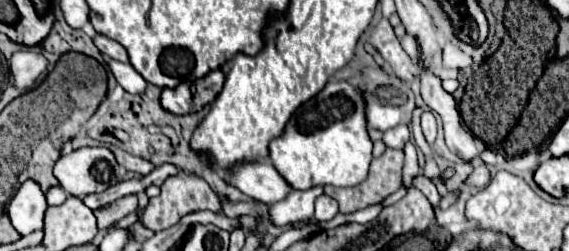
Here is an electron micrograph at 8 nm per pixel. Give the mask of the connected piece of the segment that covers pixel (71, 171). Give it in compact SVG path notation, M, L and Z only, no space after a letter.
M80 147L56 161L54 177L66 193L82 199L92 193L102 193L120 181L116 169L120 169L120 165L110 149Z

